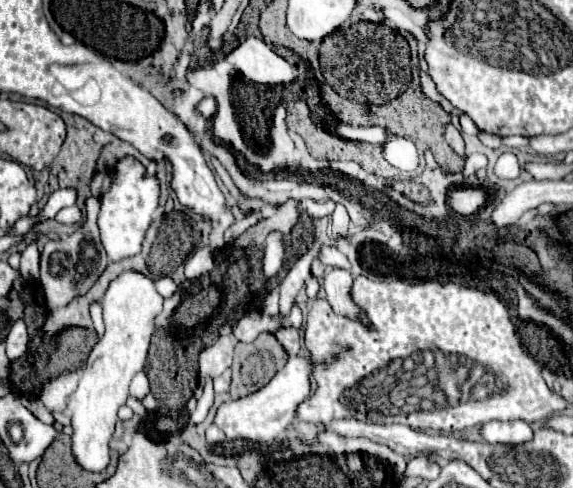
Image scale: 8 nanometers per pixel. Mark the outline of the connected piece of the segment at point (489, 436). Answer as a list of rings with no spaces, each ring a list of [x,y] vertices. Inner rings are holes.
[[[514,419],[514,421],[492,421],[486,423],[482,429],[482,435],[488,443],[508,443],[518,445],[532,439],[532,429],[526,421]]]

